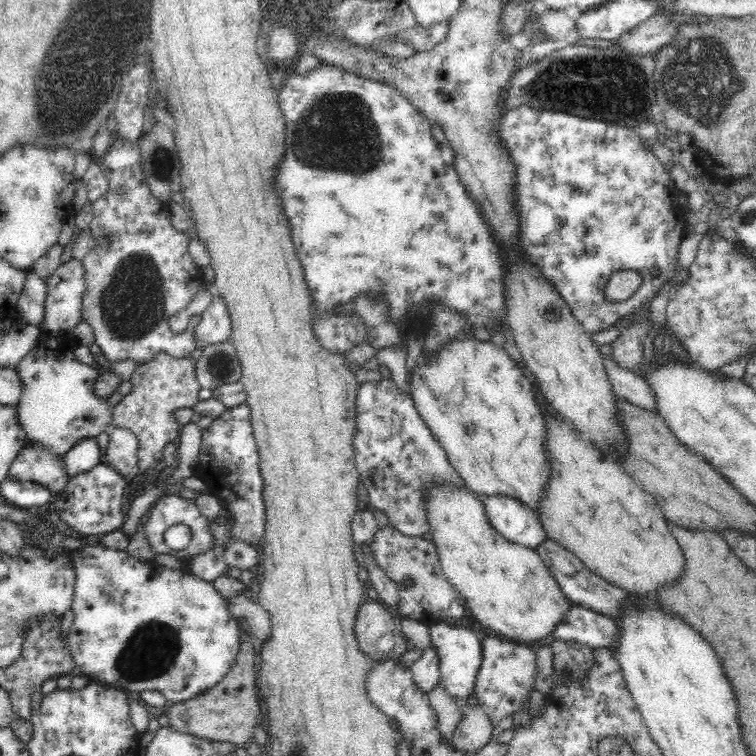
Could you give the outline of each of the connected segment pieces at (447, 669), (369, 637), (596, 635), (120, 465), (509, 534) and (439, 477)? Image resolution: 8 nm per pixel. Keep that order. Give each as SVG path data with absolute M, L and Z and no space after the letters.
M433 623L428 628L430 635L430 647L436 649L438 668L440 673L439 680L444 685L446 692L458 700L472 700L472 684L476 678L476 672L480 668L480 640L478 636L468 628L457 628L446 623Z
M366 599L360 605L354 631L360 650L364 651L364 654L370 656L374 661L400 658L410 648L409 644L400 642L400 646L393 646L394 652L392 654L396 654L396 656L387 656L380 652L380 648L376 647L378 638L382 638L387 632L394 634L401 631L397 618L376 600Z
M571 601L568 609L549 639L574 640L594 649L614 646L616 634L619 634L615 620Z
M111 427L109 432L103 461L126 479L132 468L137 466L138 439L132 431L124 428Z
M488 495L483 502L488 521L508 541L534 549L546 539L537 516L524 502L508 495Z
M367 379L359 383L356 403L356 434L353 453L360 482L368 491L371 510L381 510L392 528L406 537L428 532L423 497L431 484L452 483L464 487L450 466L441 444L420 418L412 397L392 379Z

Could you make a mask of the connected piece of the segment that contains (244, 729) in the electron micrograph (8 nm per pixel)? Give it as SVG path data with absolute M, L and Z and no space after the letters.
M242 623L239 626L243 628L244 634L242 634L241 649L233 669L214 688L190 700L172 704L172 708L168 710L168 718L175 731L203 739L230 742L236 747L246 748L254 742L256 728L262 723L265 724L266 714L256 687L257 644Z

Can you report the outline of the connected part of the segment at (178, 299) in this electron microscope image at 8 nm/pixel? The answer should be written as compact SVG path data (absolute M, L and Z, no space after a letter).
M116 138L111 147L107 150L106 155L103 157L102 168L103 173L106 175L106 180L108 181L108 190L105 194L102 194L98 200L92 203L92 220L89 224L88 231L90 235L94 237L94 248L86 254L86 256L81 260L82 267L84 267L84 279L85 279L85 292L82 294L82 302L80 304L80 320L88 322L92 327L95 341L100 347L100 352L110 362L120 362L123 360L132 360L138 365L143 365L144 363L150 362L160 351L165 352L167 355L173 356L174 358L188 358L192 351L194 350L194 328L196 328L201 315L194 315L189 319L187 327L181 332L175 334L170 329L168 325L168 320L170 316L185 310L188 304L192 302L195 294L199 293L201 290L201 285L203 284L203 275L201 274L201 268L194 264L193 258L189 253L189 241L185 233L178 232L168 216L167 205L158 201L154 196L150 195L150 189L148 189L148 183L144 181L144 175L142 175L142 169L140 169L140 163L138 163L139 157L139 147L136 143L131 141L120 140Z

